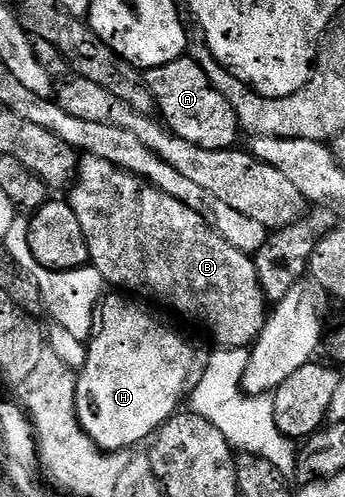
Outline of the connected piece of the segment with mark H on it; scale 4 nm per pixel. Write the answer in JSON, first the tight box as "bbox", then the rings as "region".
{"bbox":[76,294,205,453],"region":[[[109,294],[107,298],[99,304],[98,315],[100,320],[90,342],[87,344],[87,355],[85,357],[84,366],[79,368],[76,376],[76,415],[80,419],[80,424],[84,427],[84,432],[94,440],[96,446],[99,447],[101,451],[105,453],[120,453],[128,449],[124,447],[132,447],[135,443],[142,442],[144,438],[147,440],[149,436],[163,427],[167,419],[171,419],[173,415],[181,410],[180,402],[182,402],[183,399],[185,402],[185,400],[191,396],[192,390],[198,385],[198,381],[202,381],[205,360],[202,358],[202,355],[200,359],[199,353],[196,352],[195,345],[192,344],[186,336],[179,335],[172,327],[167,327],[150,308],[143,307],[140,303],[135,303],[135,301],[132,300],[135,298],[129,297],[127,294],[112,294],[116,295],[110,296],[111,294]]]}

